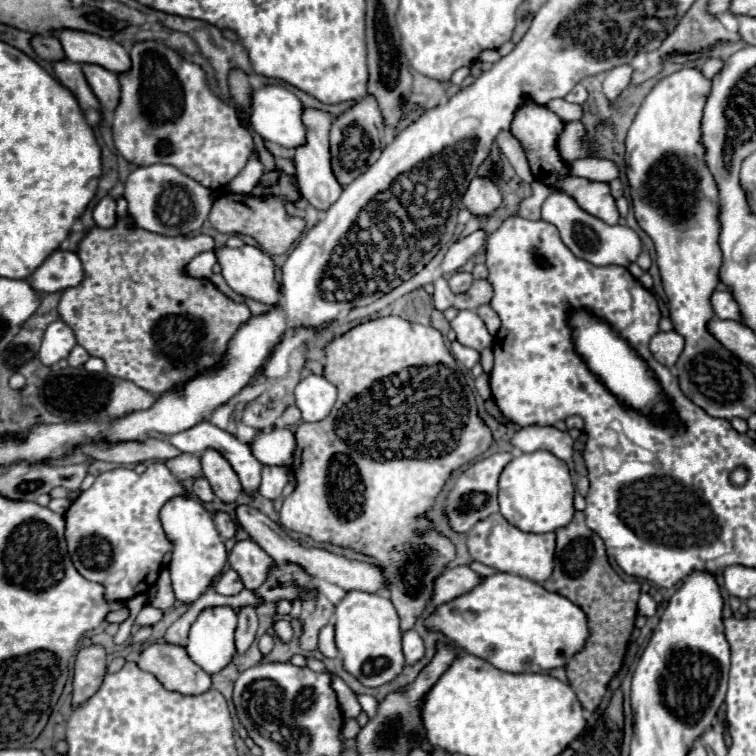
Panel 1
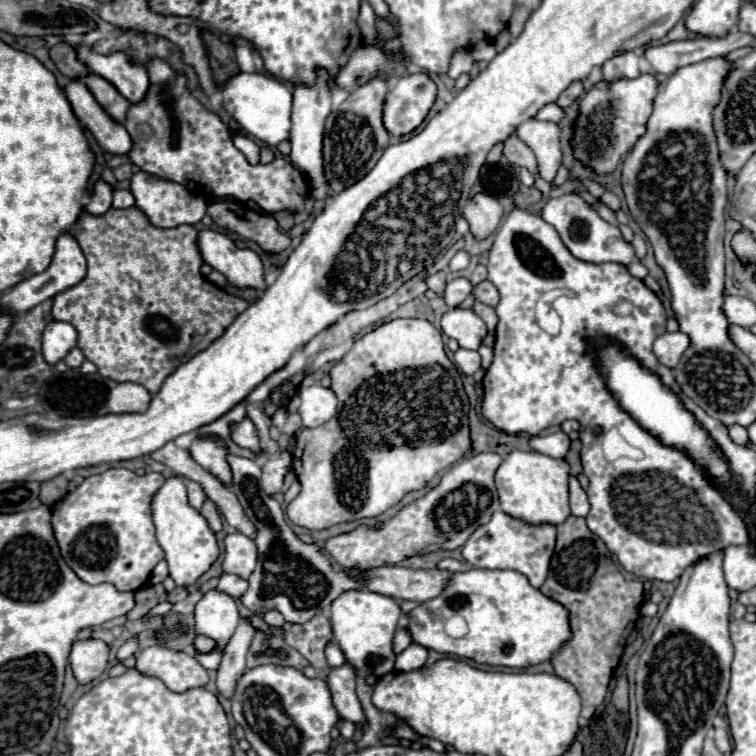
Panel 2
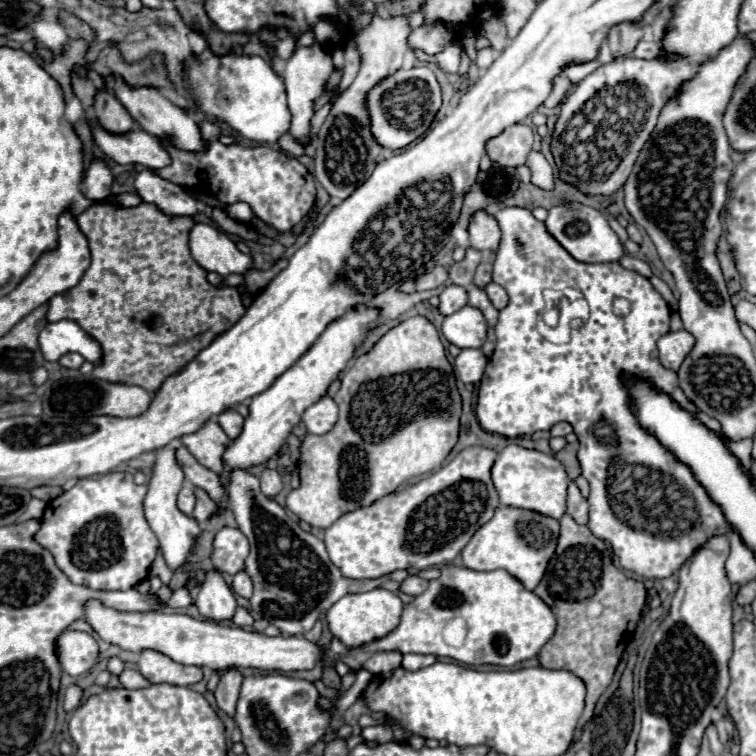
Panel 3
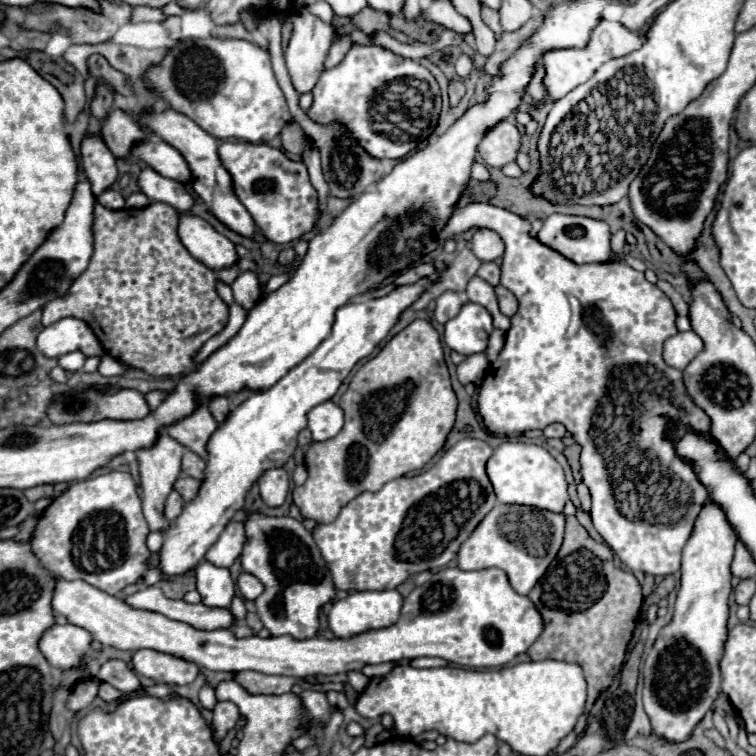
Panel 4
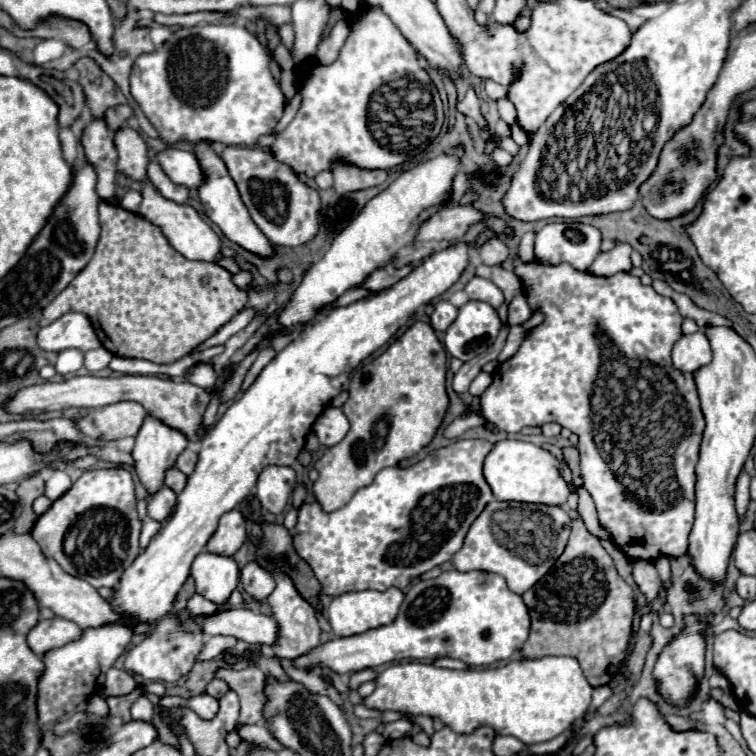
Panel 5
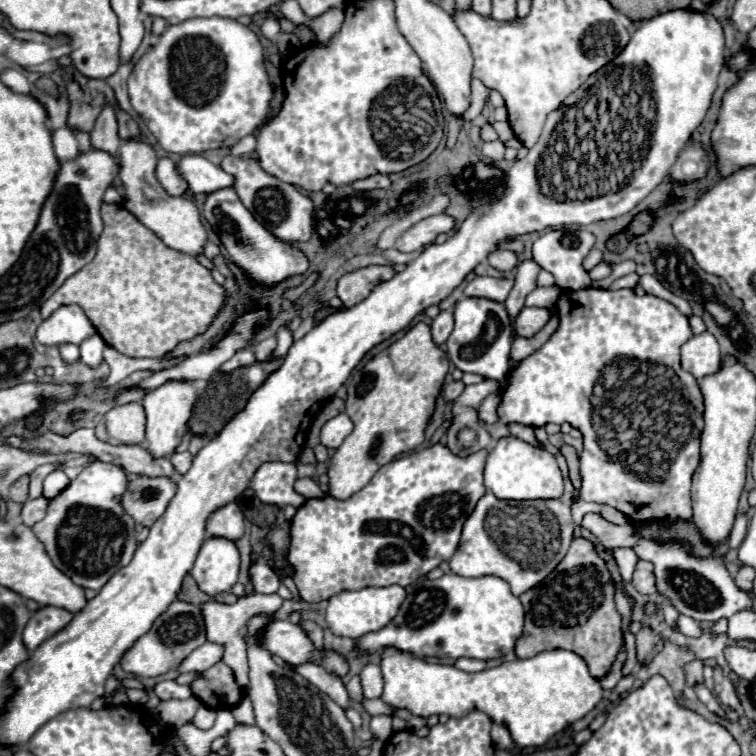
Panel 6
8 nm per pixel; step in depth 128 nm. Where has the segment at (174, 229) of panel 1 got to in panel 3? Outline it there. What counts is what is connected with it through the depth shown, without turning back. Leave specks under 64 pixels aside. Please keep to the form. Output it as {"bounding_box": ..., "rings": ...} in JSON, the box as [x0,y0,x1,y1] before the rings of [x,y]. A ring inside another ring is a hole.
{"bounding_box":[134,170,196,216],"rings":[[[142,170],[134,180],[136,192],[146,204],[156,204],[166,216],[194,216],[196,200],[178,184],[172,184],[150,170]]]}

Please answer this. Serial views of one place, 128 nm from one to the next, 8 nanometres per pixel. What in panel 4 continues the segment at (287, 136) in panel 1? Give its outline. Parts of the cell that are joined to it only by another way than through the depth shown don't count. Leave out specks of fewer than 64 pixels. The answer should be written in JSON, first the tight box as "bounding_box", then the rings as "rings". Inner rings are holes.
{"bounding_box":[146,38,292,142],"rings":[[[198,38],[170,48],[162,64],[148,68],[146,84],[162,94],[168,108],[186,114],[216,138],[270,142],[292,120],[274,78],[270,54],[246,40]]]}

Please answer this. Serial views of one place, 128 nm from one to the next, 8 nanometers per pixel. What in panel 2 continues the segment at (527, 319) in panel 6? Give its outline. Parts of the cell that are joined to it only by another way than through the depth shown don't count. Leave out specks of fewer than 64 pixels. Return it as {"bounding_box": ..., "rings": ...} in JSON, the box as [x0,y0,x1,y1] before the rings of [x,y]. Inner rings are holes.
{"bounding_box":[474,280,498,306],"rings":[[[484,280],[484,282],[480,282],[478,284],[478,288],[474,288],[474,292],[478,290],[478,300],[482,302],[482,304],[488,304],[488,306],[496,306],[498,304],[498,290],[496,290],[496,286],[492,284],[492,282],[488,282],[488,280]]]}

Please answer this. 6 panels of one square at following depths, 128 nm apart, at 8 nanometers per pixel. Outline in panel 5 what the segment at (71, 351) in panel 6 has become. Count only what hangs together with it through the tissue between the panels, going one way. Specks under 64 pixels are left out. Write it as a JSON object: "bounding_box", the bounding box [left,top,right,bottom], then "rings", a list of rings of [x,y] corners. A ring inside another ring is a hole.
{"bounding_box":[54,350,84,374],"rings":[[[64,350],[58,354],[58,362],[54,364],[56,366],[56,372],[58,374],[72,374],[76,370],[80,370],[84,364],[84,352],[76,352],[76,350]]]}

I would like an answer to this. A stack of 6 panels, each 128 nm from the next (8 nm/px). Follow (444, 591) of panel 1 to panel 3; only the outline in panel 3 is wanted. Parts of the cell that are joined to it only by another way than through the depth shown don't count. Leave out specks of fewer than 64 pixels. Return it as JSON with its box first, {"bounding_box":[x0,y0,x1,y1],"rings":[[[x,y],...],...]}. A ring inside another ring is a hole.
{"bounding_box":[400,576,428,596],"rings":[[[408,576],[402,584],[400,584],[400,590],[402,592],[406,592],[406,594],[412,594],[412,596],[416,596],[416,594],[420,594],[420,592],[424,592],[424,588],[428,586],[428,580],[420,580],[418,576]]]}

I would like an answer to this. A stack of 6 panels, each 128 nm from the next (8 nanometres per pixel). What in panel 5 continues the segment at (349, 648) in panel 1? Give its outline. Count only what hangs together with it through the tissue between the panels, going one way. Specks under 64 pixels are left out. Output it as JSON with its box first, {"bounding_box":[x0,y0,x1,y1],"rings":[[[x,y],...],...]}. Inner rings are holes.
{"bounding_box":[328,588,404,636],"rings":[[[388,588],[386,592],[376,590],[364,590],[364,592],[346,592],[342,596],[336,596],[328,608],[328,620],[332,626],[334,636],[354,636],[362,634],[366,630],[390,624],[398,616],[398,608],[404,600],[402,590]]]}

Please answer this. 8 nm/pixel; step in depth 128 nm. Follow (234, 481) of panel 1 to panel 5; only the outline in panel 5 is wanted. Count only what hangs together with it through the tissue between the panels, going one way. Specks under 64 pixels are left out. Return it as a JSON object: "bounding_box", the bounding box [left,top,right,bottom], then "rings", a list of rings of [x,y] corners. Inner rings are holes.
{"bounding_box":[6,376,210,442],"rings":[[[74,376],[66,378],[64,382],[44,382],[30,388],[16,392],[16,396],[6,404],[6,410],[12,414],[36,416],[48,410],[62,410],[62,408],[98,408],[108,406],[122,400],[140,402],[148,414],[162,424],[180,430],[188,440],[196,442],[206,434],[204,428],[204,412],[210,402],[210,394],[206,394],[200,386],[190,382],[174,382],[174,380],[160,380],[154,376],[118,376],[118,378],[98,378],[98,376]]]}

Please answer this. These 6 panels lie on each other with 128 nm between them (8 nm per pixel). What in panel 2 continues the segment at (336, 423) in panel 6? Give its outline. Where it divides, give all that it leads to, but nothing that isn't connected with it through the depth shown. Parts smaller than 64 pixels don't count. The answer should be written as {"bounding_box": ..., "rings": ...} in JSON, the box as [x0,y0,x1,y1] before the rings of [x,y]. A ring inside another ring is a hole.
{"bounding_box":[298,382,336,428],"rings":[[[316,382],[304,384],[298,390],[302,404],[298,408],[298,414],[302,416],[302,422],[306,428],[316,428],[328,422],[336,414],[336,394],[330,388],[324,388]]]}

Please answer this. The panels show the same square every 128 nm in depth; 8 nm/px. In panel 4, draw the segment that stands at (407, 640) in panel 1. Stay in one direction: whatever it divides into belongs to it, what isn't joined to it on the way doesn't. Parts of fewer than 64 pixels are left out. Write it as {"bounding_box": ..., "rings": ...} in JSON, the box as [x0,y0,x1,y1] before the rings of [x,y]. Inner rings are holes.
{"bounding_box":[410,658,448,668],"rings":[[[414,658],[410,660],[410,664],[414,668],[438,668],[438,666],[446,666],[448,662],[442,658]]]}

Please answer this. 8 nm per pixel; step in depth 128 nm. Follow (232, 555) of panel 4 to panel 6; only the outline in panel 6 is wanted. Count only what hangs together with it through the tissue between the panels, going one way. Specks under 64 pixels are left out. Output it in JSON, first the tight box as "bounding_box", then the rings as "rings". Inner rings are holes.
{"bounding_box":[206,502,244,540],"rings":[[[230,502],[228,506],[216,510],[206,524],[208,536],[220,536],[226,540],[240,540],[244,534],[244,516],[236,502]]]}

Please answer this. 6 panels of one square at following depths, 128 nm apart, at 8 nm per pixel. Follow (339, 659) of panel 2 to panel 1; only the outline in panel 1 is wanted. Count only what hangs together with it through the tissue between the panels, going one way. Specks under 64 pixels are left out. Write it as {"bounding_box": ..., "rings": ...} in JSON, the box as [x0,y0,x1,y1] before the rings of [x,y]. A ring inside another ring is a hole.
{"bounding_box":[318,624,338,658],"rings":[[[326,624],[320,630],[320,638],[318,638],[318,650],[328,656],[328,658],[336,658],[338,656],[338,648],[334,644],[334,626]]]}

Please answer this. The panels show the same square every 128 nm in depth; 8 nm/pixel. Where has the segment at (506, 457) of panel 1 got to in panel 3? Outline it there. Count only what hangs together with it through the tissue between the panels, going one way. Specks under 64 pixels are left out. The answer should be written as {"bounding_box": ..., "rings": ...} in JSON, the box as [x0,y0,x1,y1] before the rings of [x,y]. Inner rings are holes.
{"bounding_box":[324,446,500,580],"rings":[[[480,446],[464,448],[454,460],[450,460],[432,476],[408,486],[398,494],[388,494],[366,508],[344,514],[338,522],[334,522],[326,530],[324,536],[324,544],[330,554],[330,560],[342,570],[346,578],[354,578],[354,580],[378,578],[382,574],[390,574],[400,568],[424,570],[454,560],[460,554],[460,550],[470,542],[474,532],[494,516],[494,510],[500,504],[498,492],[490,478],[490,468],[496,456],[498,454],[490,448],[480,448]]]}

